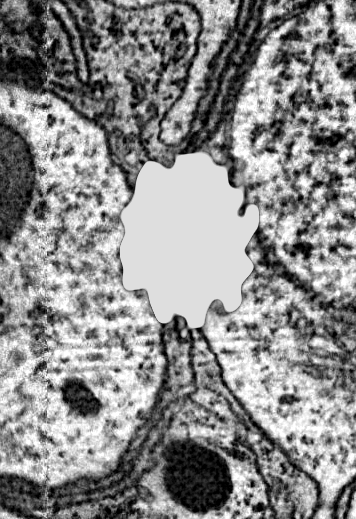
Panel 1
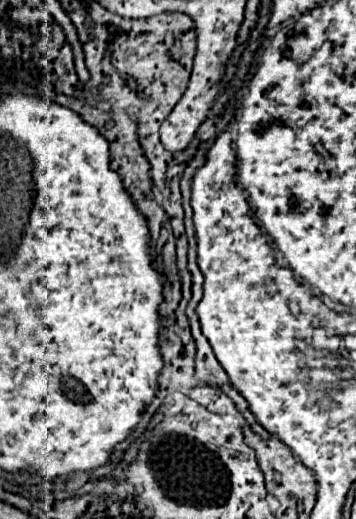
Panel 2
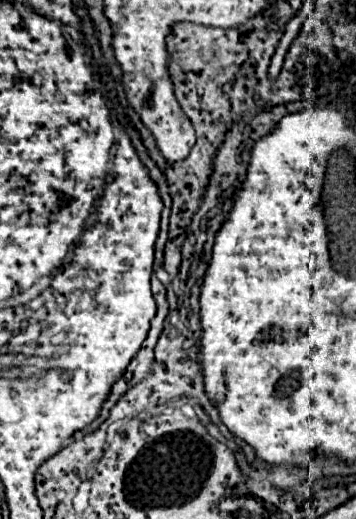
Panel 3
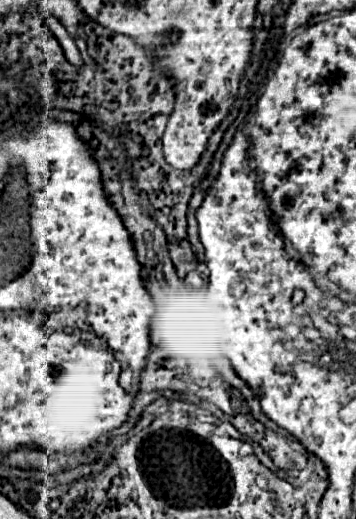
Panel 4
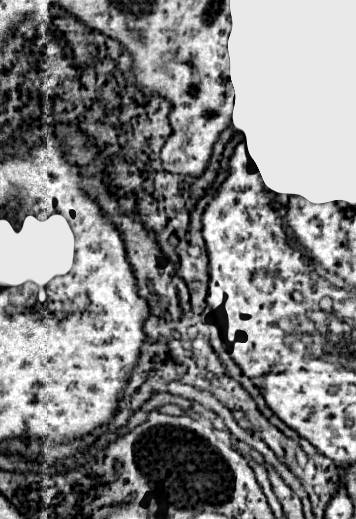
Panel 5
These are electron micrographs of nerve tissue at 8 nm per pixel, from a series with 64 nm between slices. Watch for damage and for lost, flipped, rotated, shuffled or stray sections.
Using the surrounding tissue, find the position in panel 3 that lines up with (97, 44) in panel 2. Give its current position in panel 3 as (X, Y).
(258, 44)

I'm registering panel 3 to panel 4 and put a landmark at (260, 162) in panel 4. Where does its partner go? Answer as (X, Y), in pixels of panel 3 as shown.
(95, 162)

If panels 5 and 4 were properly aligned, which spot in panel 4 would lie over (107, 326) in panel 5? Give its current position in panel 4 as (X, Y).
(107, 326)

